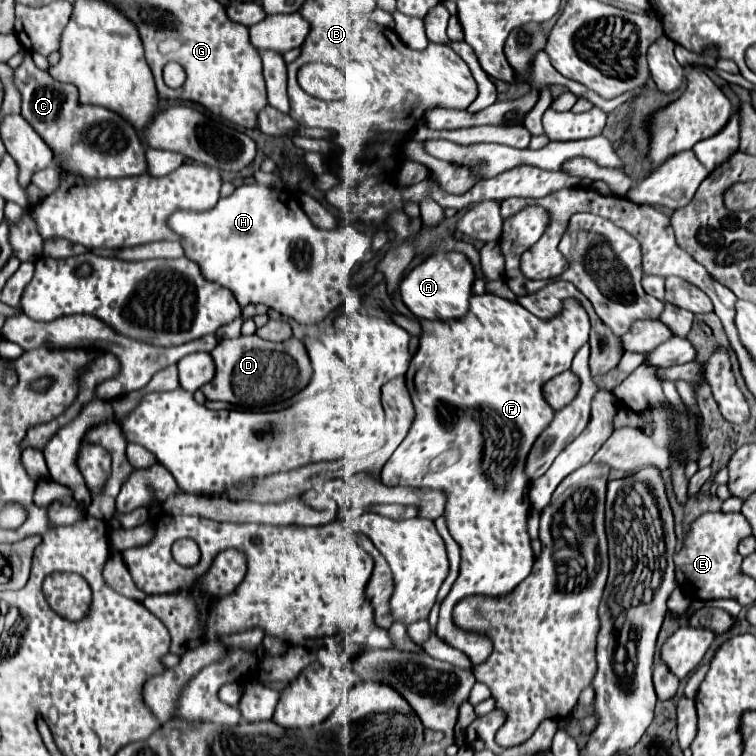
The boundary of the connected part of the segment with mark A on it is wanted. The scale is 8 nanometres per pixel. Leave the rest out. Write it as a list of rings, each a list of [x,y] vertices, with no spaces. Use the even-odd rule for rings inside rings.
[[[446,251],[446,253],[430,255],[420,265],[416,265],[404,277],[400,285],[400,297],[404,305],[412,311],[412,315],[418,319],[430,319],[430,321],[460,319],[468,311],[472,283],[474,283],[474,269],[468,257],[458,251]]]

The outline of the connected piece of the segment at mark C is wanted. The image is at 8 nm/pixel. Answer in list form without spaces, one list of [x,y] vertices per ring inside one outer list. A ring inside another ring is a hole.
[[[24,51],[20,67],[14,69],[14,85],[22,95],[22,117],[48,143],[62,171],[88,179],[146,173],[144,147],[134,127],[104,107],[80,105],[78,89],[68,83],[58,83],[46,71],[38,69],[28,51]]]

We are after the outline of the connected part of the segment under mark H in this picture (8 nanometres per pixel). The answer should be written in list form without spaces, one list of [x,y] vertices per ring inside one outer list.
[[[252,183],[252,185],[242,185],[242,187],[238,187],[230,197],[220,199],[214,209],[208,209],[208,211],[202,211],[202,213],[198,213],[198,211],[176,211],[176,213],[168,219],[168,225],[180,235],[180,243],[182,243],[182,249],[184,249],[186,257],[192,259],[192,261],[196,261],[196,263],[200,265],[204,277],[210,279],[210,281],[216,281],[216,283],[224,285],[226,289],[230,289],[230,291],[236,295],[236,299],[238,299],[238,303],[240,303],[242,307],[246,307],[246,305],[250,305],[250,303],[252,303],[252,305],[262,303],[262,305],[266,305],[266,307],[278,311],[282,317],[294,319],[296,323],[314,325],[314,323],[324,321],[324,319],[326,319],[332,311],[336,311],[336,309],[340,307],[340,303],[342,303],[340,291],[338,291],[338,289],[340,289],[338,267],[332,265],[332,261],[328,261],[328,251],[326,251],[326,247],[328,247],[328,243],[326,243],[328,233],[334,233],[334,231],[326,231],[326,229],[314,227],[314,225],[310,223],[310,219],[306,217],[306,213],[300,209],[298,199],[296,199],[292,193],[288,193],[288,191],[274,191],[274,189],[256,185],[256,183]]]

